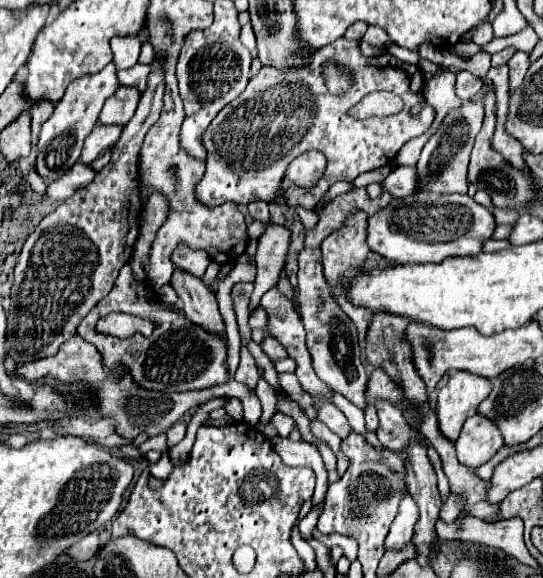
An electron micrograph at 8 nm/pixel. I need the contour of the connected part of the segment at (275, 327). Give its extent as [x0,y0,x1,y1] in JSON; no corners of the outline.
[259,288,333,400]

